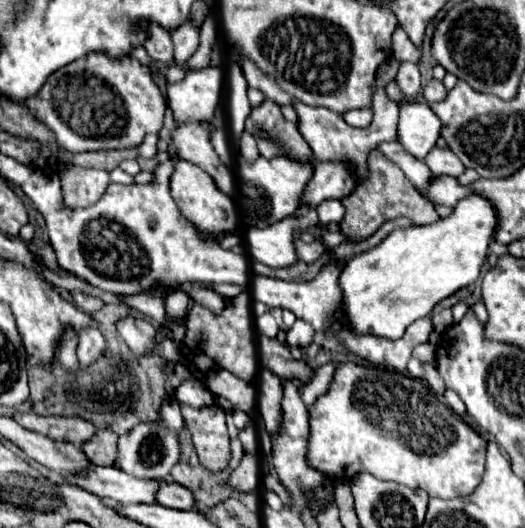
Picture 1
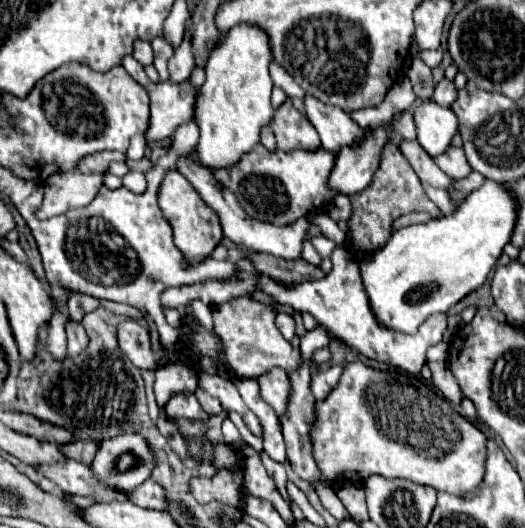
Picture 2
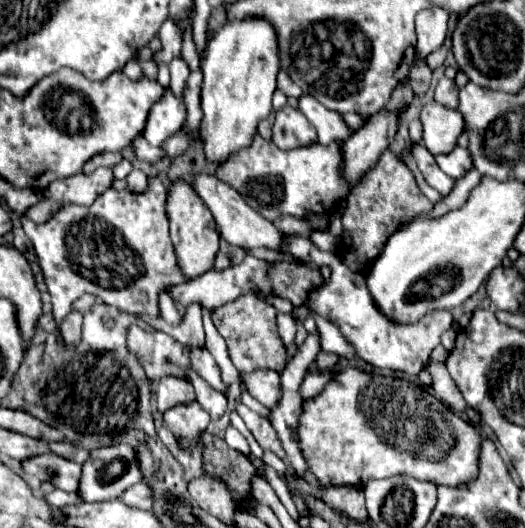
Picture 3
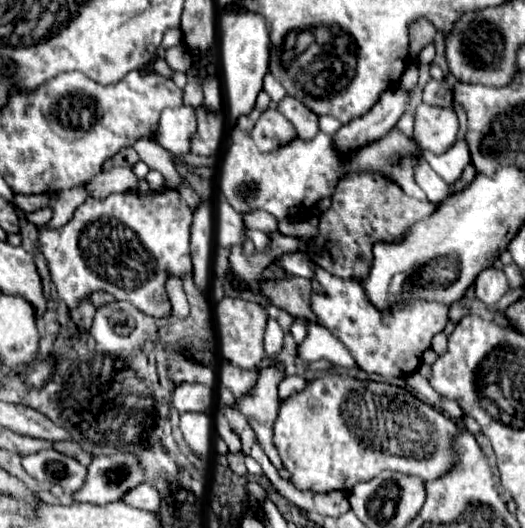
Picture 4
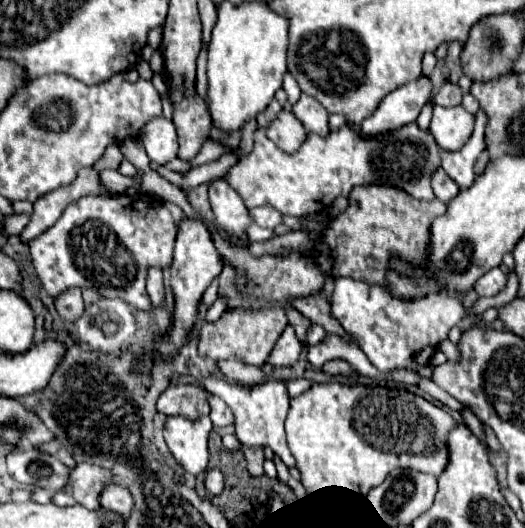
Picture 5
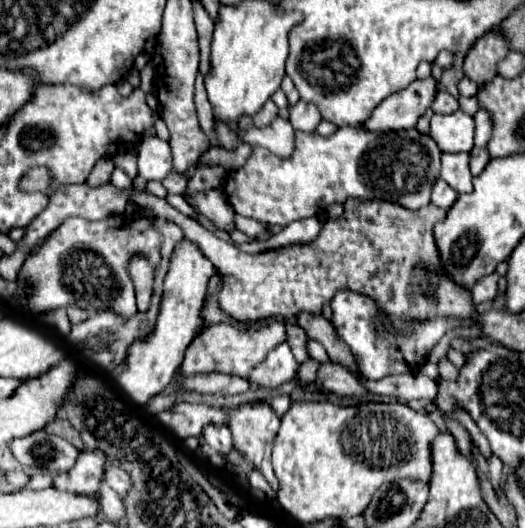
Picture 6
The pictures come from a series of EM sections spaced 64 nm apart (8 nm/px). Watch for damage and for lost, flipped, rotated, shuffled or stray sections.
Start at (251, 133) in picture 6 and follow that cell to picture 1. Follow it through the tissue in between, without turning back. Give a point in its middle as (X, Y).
(277, 138)

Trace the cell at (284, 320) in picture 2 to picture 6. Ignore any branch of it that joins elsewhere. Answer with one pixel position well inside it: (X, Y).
(280, 366)

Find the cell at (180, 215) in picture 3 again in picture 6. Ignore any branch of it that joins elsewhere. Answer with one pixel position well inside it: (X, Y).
(151, 364)

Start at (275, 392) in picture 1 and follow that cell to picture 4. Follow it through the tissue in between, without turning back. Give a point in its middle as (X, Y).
(240, 382)

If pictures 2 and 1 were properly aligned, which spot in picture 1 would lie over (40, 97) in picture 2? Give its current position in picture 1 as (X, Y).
(51, 95)

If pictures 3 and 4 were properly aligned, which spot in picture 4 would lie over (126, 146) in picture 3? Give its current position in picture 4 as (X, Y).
(141, 145)

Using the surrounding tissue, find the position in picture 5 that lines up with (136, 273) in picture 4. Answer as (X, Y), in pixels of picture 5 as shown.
(121, 274)

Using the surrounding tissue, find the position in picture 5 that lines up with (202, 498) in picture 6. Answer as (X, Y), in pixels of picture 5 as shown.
(189, 518)

